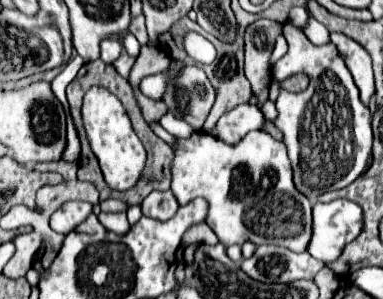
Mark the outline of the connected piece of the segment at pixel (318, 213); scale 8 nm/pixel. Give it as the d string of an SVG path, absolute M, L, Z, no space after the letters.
M332 200L328 204L316 202L314 204L314 238L310 240L310 254L324 264L334 262L340 258L344 246L352 242L362 230L362 208L350 200Z

